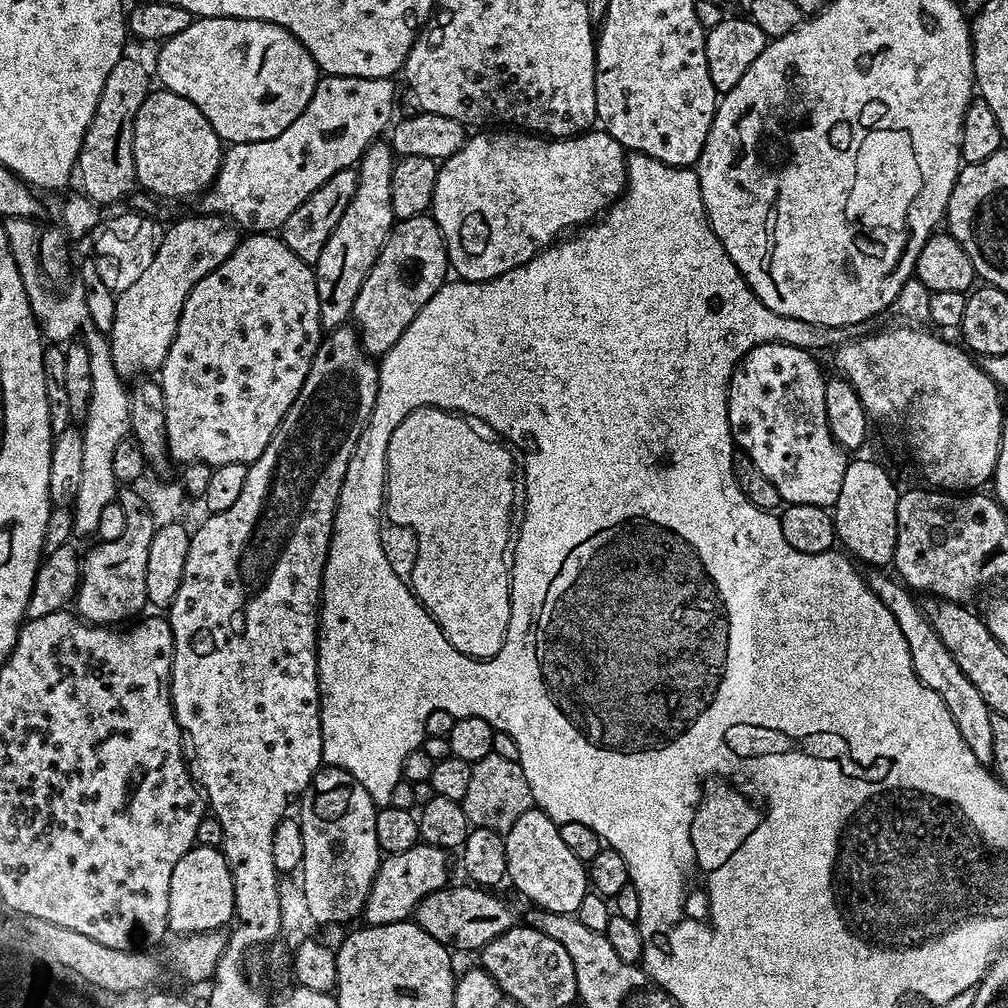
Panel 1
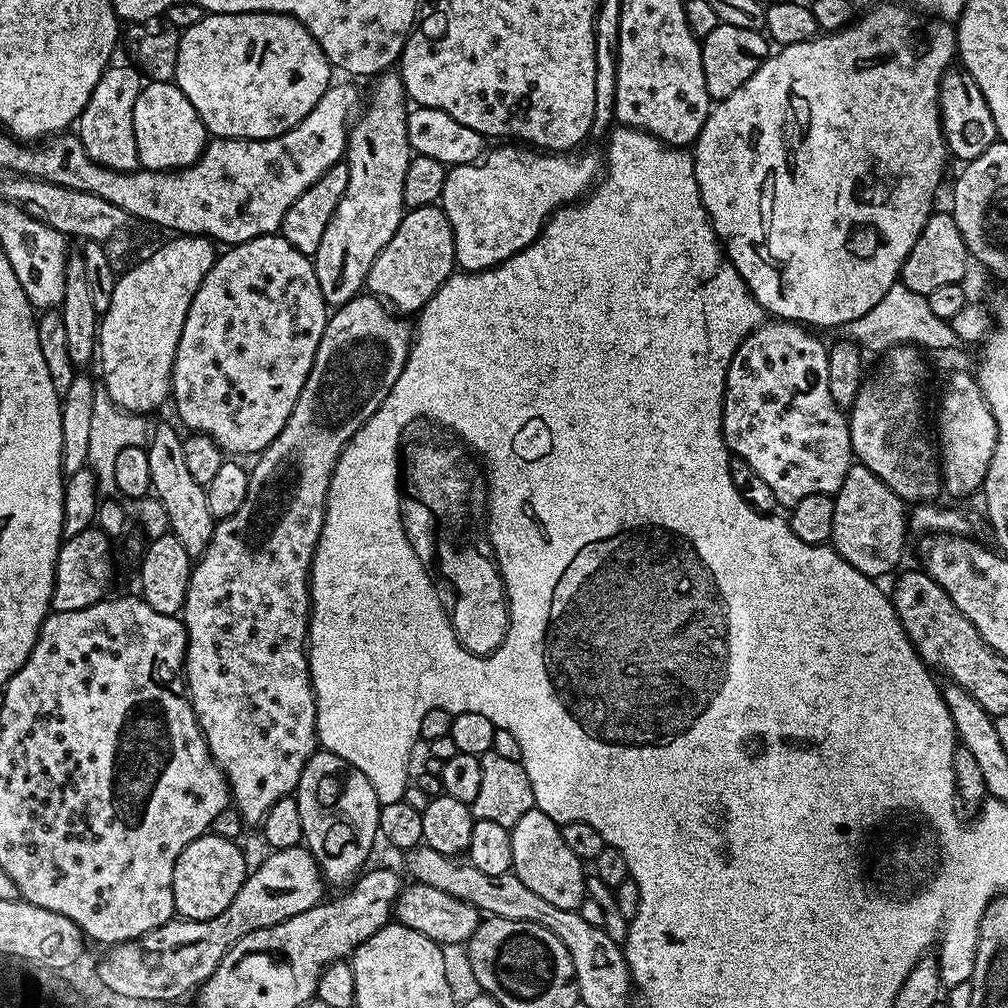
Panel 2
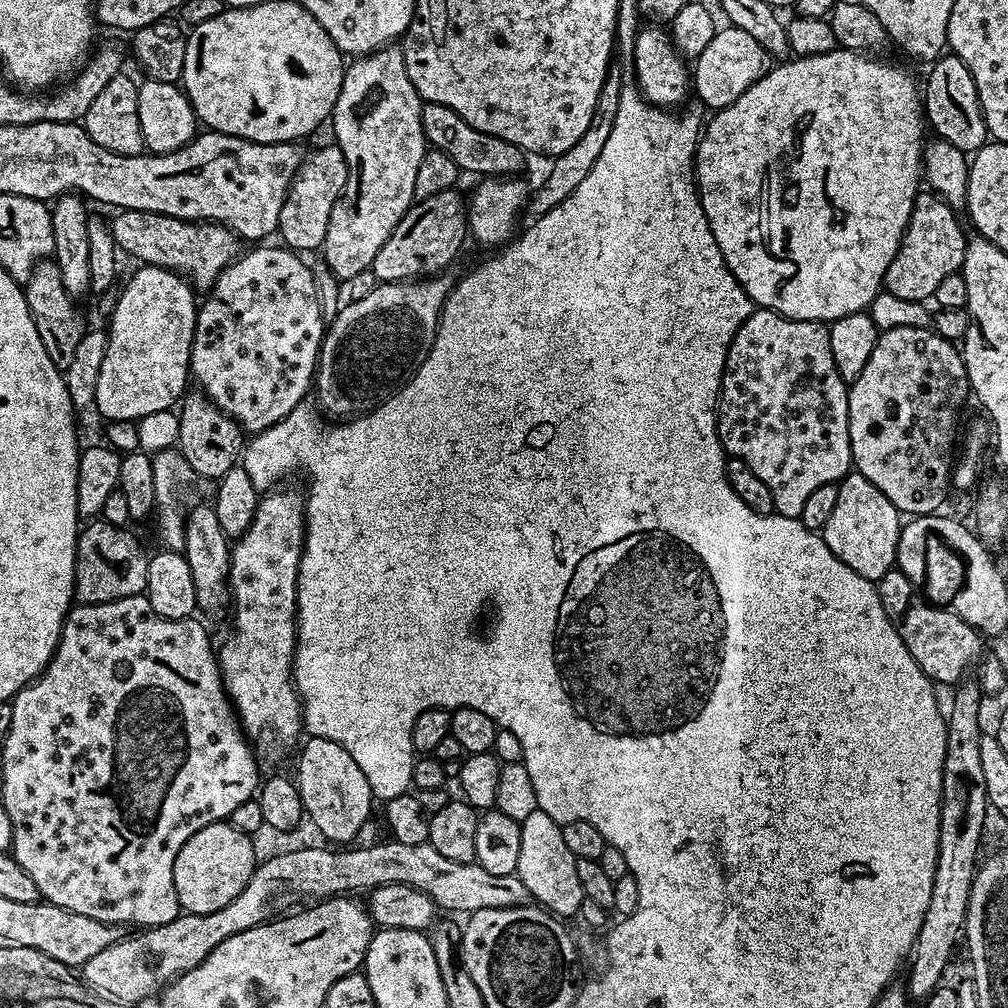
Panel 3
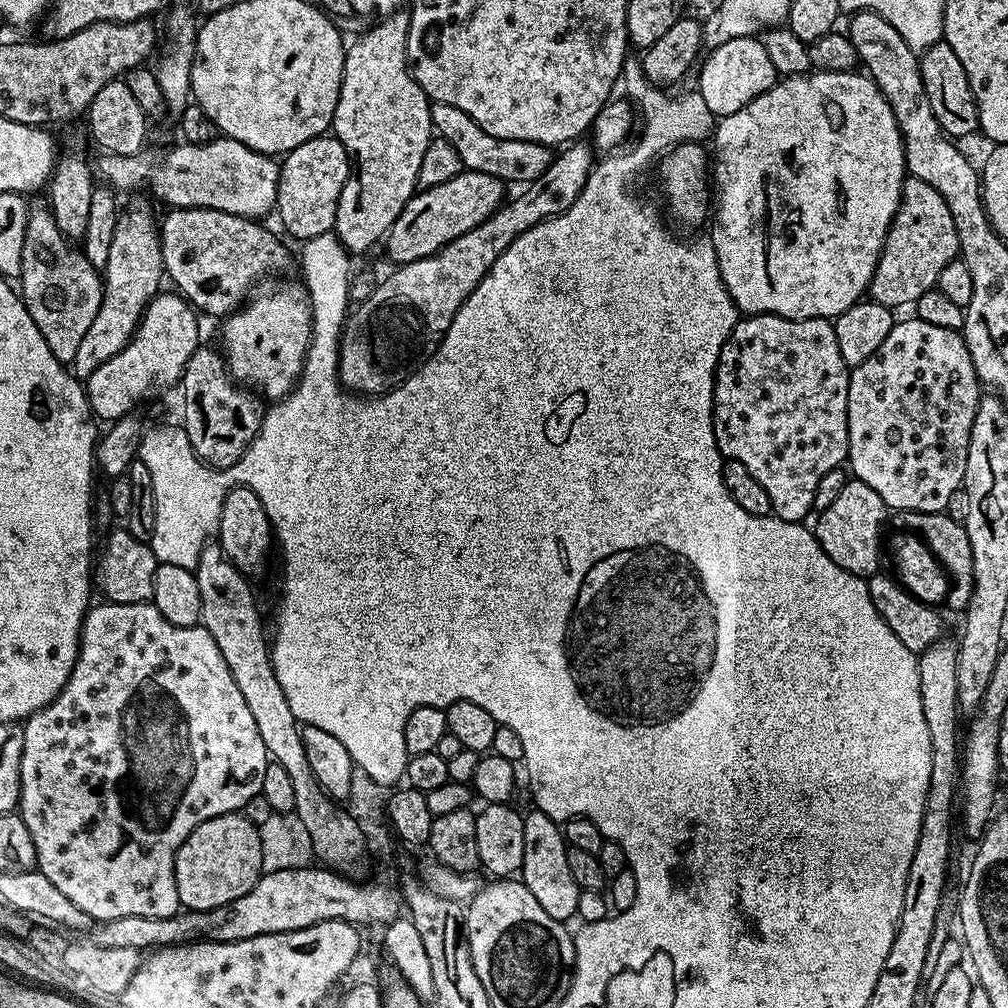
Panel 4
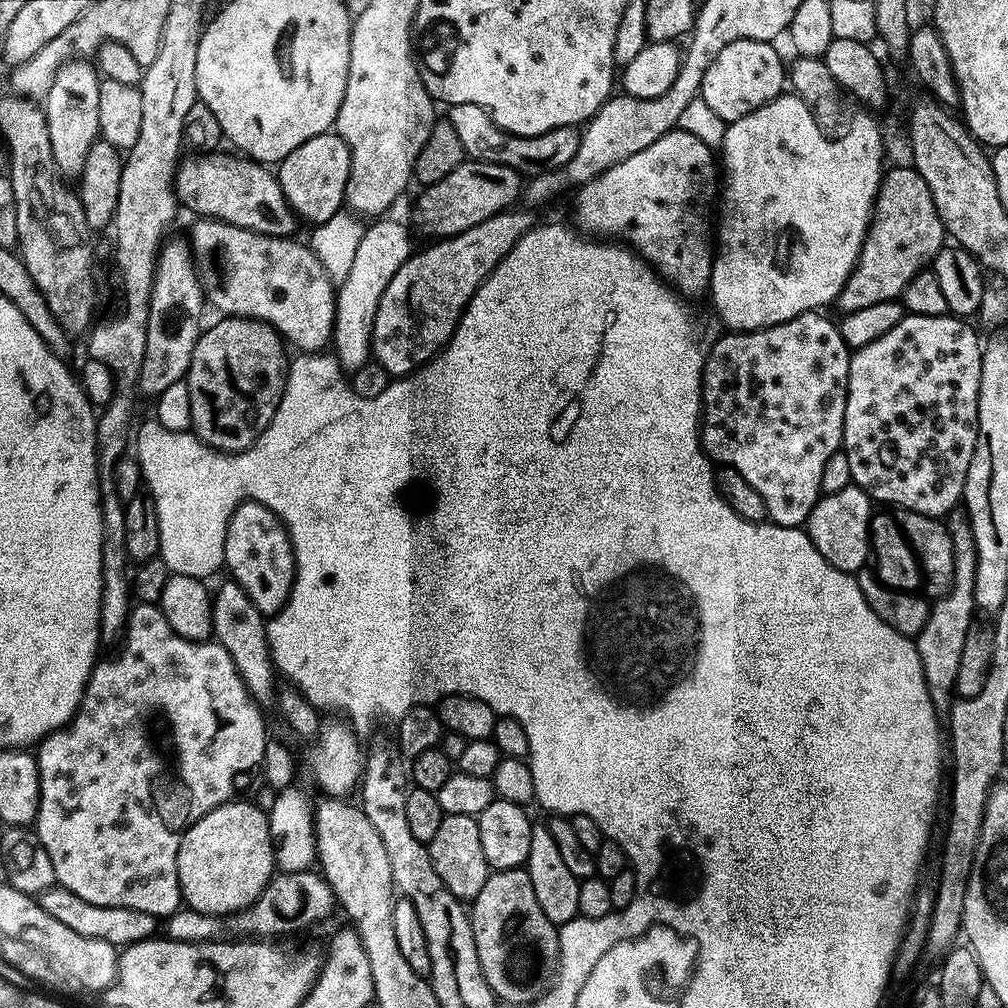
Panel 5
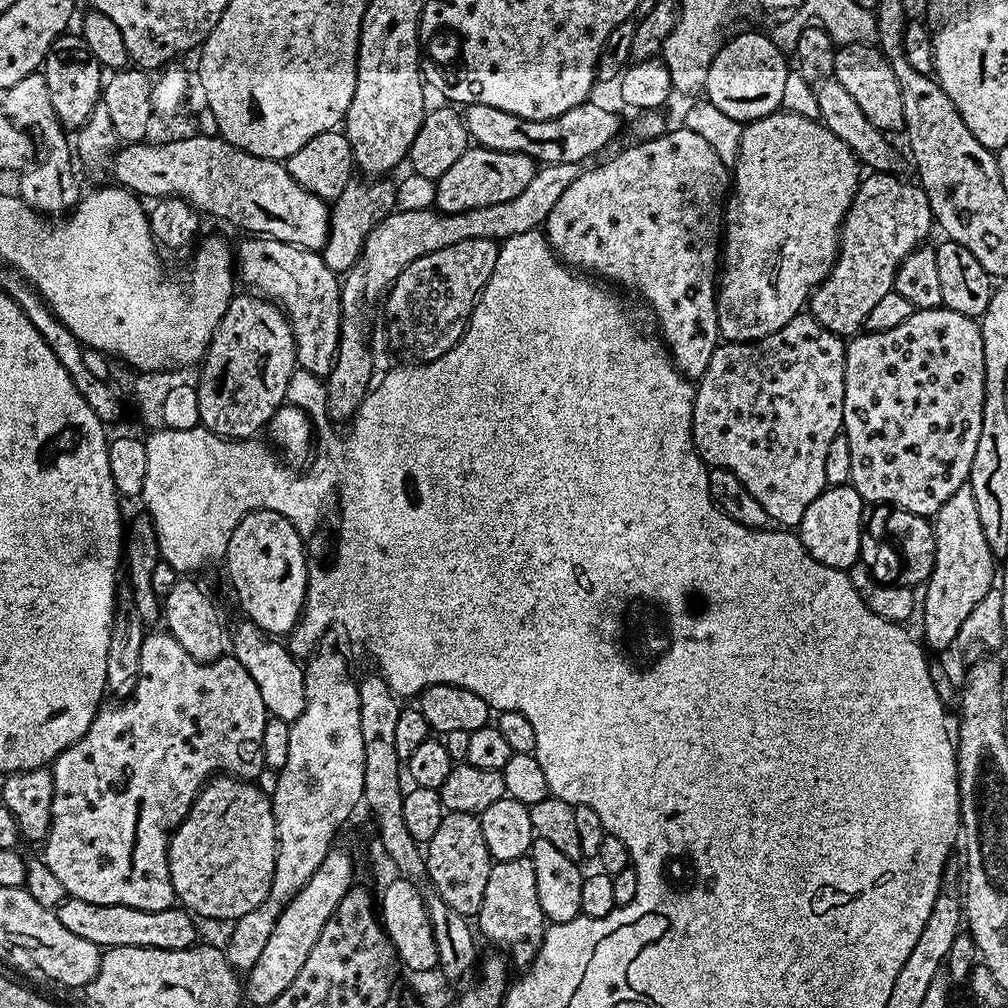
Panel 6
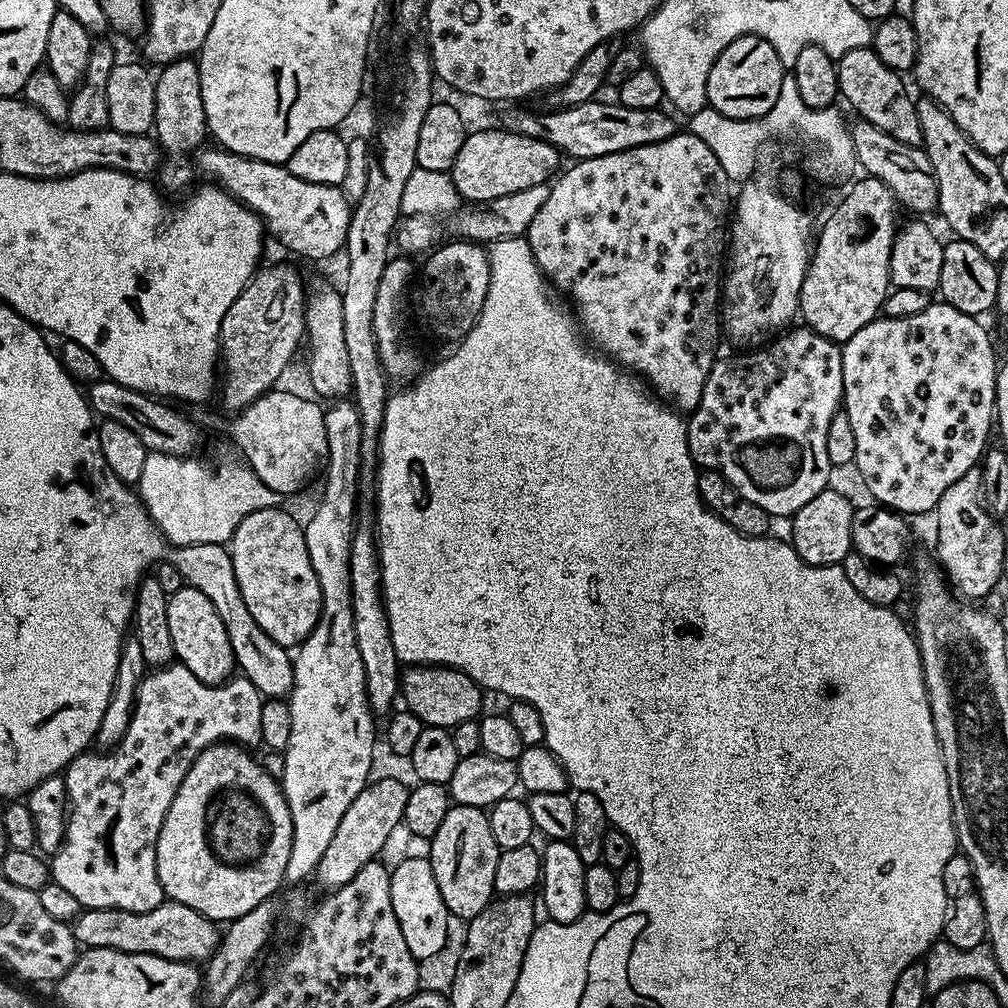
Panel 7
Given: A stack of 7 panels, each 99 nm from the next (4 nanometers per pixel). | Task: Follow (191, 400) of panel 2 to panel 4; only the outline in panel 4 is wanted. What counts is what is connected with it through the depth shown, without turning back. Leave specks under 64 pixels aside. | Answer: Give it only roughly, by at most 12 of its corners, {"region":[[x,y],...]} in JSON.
{"region":[[261,280],[223,317],[229,376],[283,400],[312,341],[299,283]]}

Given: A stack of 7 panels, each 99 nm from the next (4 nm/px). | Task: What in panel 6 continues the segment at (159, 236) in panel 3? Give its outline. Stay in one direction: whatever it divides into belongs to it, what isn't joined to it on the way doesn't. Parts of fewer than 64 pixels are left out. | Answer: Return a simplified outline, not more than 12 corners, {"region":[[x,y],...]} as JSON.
{"region":[[259,234],[234,252],[284,309],[303,371],[332,373],[341,277],[311,248]]}

